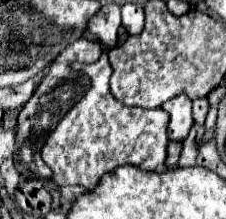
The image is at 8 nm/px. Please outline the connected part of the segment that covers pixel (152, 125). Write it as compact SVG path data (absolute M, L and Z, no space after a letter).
M105 54L93 64L73 64L73 68L83 70L91 78L91 88L85 98L81 98L69 114L63 116L41 150L45 164L53 170L53 182L59 186L81 184L93 190L103 174L113 172L123 164L137 166L145 172L161 170L165 162L165 124L169 116L159 108L143 110L115 100L109 94L109 76L113 70L109 68Z

